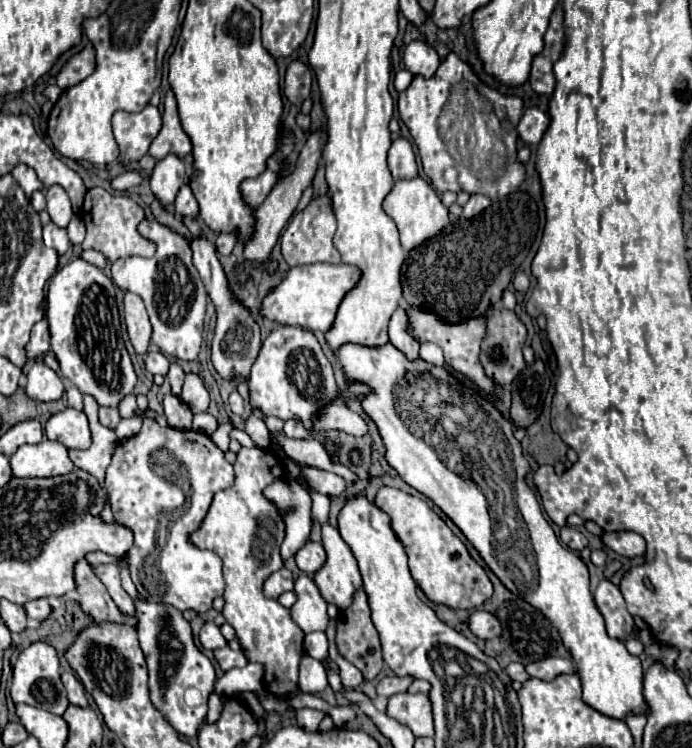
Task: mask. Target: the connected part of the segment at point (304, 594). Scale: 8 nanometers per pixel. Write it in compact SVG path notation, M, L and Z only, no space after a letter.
M301 574L295 580L297 592L297 602L291 606L291 618L293 622L305 632L315 632L315 630L325 630L329 616L327 616L327 602L321 598L315 582L307 576Z

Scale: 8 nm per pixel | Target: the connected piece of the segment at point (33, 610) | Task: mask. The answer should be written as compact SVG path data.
M45 598L31 600L31 602L27 602L23 608L25 608L25 612L27 612L29 618L39 620L39 622L47 620L47 618L49 618L49 612L51 612L51 606L49 606L49 602L47 602Z

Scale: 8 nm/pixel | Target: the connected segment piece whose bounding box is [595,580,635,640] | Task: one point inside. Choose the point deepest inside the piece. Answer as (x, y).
(619, 622)

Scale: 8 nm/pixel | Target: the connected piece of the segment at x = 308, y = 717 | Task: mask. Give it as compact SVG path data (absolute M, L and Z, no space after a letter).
M301 708L301 710L295 712L297 724L299 724L301 728L305 728L305 730L311 730L311 732L317 730L319 722L323 720L323 716L325 716L323 712L319 712L319 710L311 710L311 708Z

